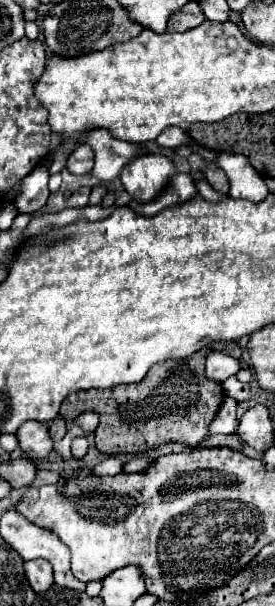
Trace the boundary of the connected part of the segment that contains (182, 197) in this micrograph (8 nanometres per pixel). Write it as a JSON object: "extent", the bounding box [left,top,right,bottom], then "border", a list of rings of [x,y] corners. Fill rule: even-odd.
{"extent":[131,172,199,216],"border":[[[177,172],[175,178],[171,178],[167,190],[163,196],[159,196],[157,200],[153,200],[151,204],[145,204],[145,206],[139,206],[137,202],[131,202],[131,208],[137,212],[137,214],[143,214],[143,216],[153,216],[165,208],[173,208],[173,206],[179,206],[179,204],[185,204],[193,198],[197,198],[199,192],[197,192],[197,186],[195,186],[195,180],[191,178],[191,174],[183,174],[183,172]]]}

